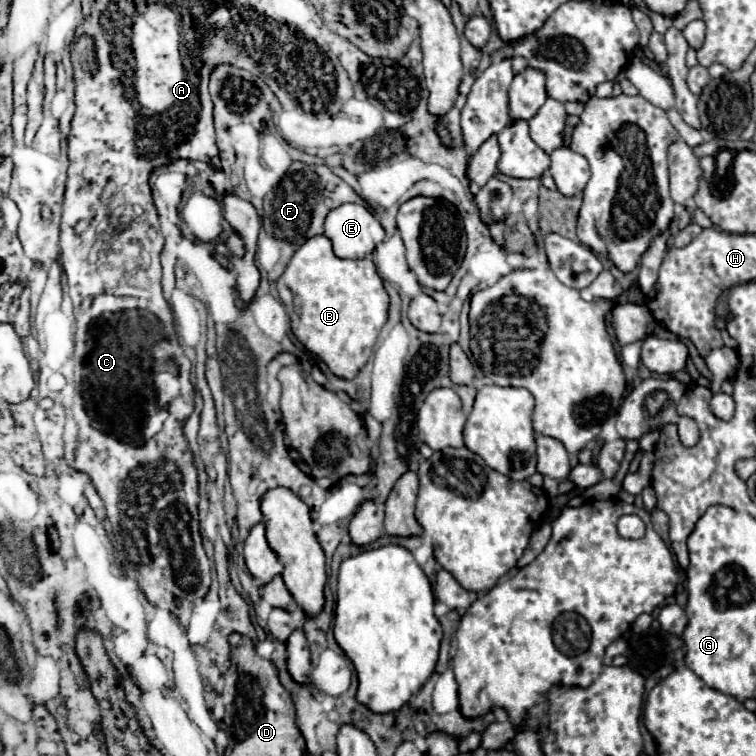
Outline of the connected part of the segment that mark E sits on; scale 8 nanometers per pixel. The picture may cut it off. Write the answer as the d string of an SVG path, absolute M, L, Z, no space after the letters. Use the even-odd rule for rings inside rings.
M339 205L327 215L325 235L333 241L333 251L341 259L365 259L373 255L377 243L385 239L385 229L363 205Z

